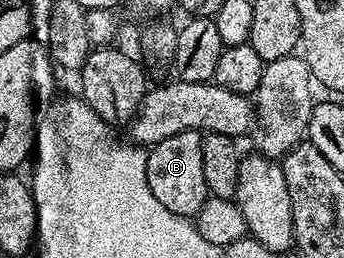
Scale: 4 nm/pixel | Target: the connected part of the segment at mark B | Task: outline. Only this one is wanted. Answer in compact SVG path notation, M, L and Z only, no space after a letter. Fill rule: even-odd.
M198 131L173 133L173 137L165 137L165 141L154 144L147 151L149 189L153 189L153 197L157 197L169 213L194 217L209 197L202 164L202 141L203 135Z

